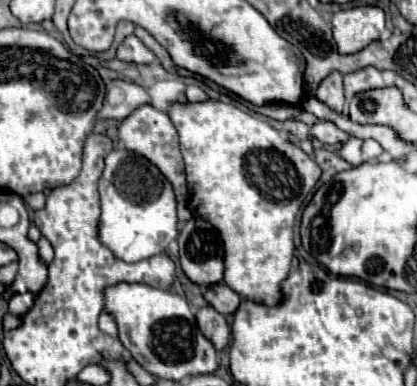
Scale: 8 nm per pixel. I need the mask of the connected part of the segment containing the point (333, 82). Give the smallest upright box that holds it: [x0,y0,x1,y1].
[315,71,345,113]

